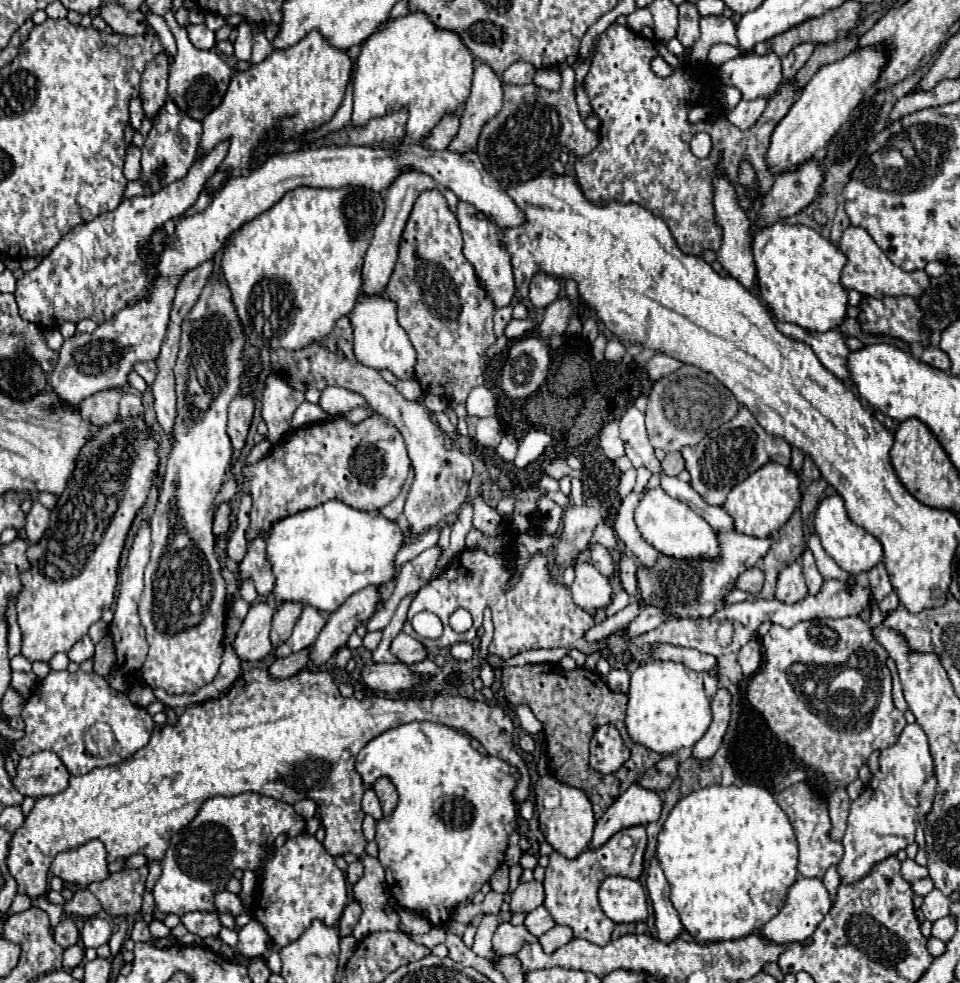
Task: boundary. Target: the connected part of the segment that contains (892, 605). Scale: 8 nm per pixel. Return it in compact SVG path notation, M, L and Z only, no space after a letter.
M892 590L892 592L884 600L882 600L879 605L880 611L882 611L882 615L884 615L884 617L896 609L899 605L899 599L895 590Z

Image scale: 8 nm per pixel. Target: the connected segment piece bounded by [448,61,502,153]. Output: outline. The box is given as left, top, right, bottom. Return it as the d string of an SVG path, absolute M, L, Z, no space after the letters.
M478 61L472 79L472 93L460 115L462 119L460 131L448 149L462 153L468 147L476 147L476 139L482 125L488 119L492 119L500 109L502 109L502 79L486 63Z

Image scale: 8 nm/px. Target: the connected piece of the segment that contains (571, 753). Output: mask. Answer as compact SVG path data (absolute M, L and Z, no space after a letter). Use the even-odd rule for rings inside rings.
M540 663L540 665L520 665L520 667L504 667L502 669L502 689L506 699L516 705L528 705L536 719L544 725L546 735L546 755L548 755L548 771L564 785L582 789L592 801L596 819L632 785L638 783L644 771L655 765L662 756L641 744L634 743L626 731L626 703L628 697L624 693L614 693L602 681L596 671L586 667L576 667L574 671L564 671L560 665ZM596 725L614 725L624 743L632 749L632 757L610 775L600 775L598 771L588 767L588 745L594 735Z

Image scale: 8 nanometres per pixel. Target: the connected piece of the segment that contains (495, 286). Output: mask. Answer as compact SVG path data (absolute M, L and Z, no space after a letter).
M464 201L458 203L458 221L464 237L464 255L472 263L476 277L480 285L484 287L486 295L494 301L496 307L510 305L512 295L514 295L514 277L512 277L512 267L510 267L510 255L502 247L500 239L502 233L492 221L480 221L476 219L476 209Z

